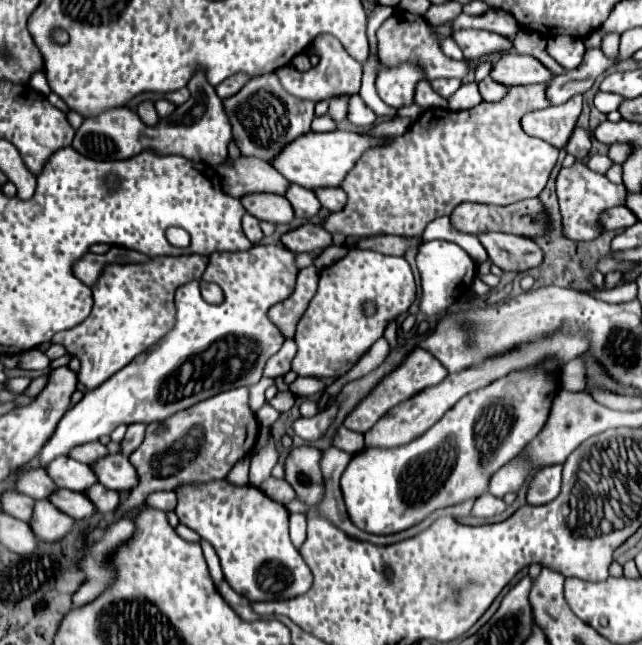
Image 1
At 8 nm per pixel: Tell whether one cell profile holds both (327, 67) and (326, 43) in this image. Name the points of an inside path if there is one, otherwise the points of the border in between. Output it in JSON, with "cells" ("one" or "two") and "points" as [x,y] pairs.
{"cells":"one","points":[[332,65],[332,53]]}

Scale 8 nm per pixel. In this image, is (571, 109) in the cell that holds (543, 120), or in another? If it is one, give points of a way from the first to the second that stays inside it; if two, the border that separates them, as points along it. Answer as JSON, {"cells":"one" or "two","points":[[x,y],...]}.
{"cells":"one","points":[[556,113]]}

